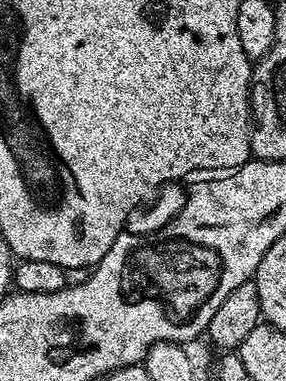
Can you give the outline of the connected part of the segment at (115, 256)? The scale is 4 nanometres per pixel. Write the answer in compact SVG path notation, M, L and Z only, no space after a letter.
M172 219L168 221L173 224L173 227L166 222L159 226L154 235L136 234L134 239L121 239L121 243L115 243L117 247L112 244L111 249L107 249L105 254L103 263L133 263L133 295L125 299L125 305L129 305L129 313L133 305L133 323L129 315L129 327L135 327L135 305L141 305L141 303L157 305L167 323L177 327L189 327L191 323L197 321L197 315L205 307L205 303L215 297L217 287L225 275L225 261L219 251L221 245L207 243L207 233L203 225L199 225L197 229L197 223L183 223L183 221L174 223Z

